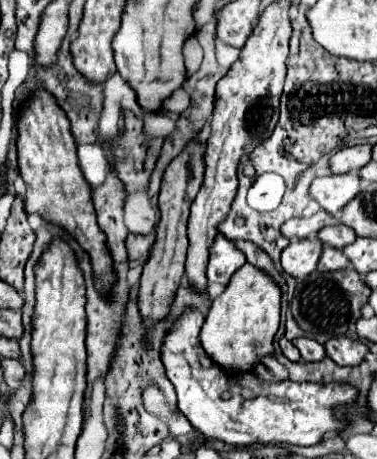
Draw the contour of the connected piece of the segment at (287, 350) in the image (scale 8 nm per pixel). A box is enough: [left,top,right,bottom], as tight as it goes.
[279,338,301,362]

